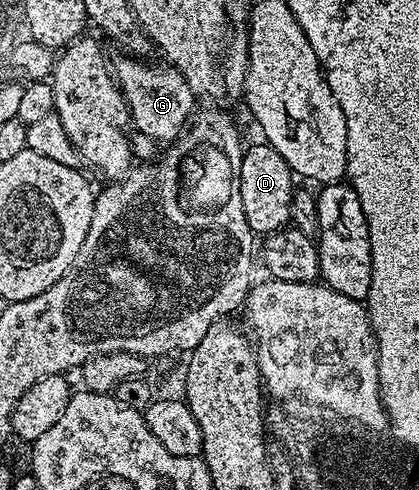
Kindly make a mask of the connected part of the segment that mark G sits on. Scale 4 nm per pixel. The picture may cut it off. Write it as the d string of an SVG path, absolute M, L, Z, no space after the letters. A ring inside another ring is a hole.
M121 54L117 61L112 61L111 71L129 107L132 127L137 127L147 139L158 140L161 146L165 146L176 140L192 121L195 115L195 97L178 68L148 68L145 63L144 59Z

